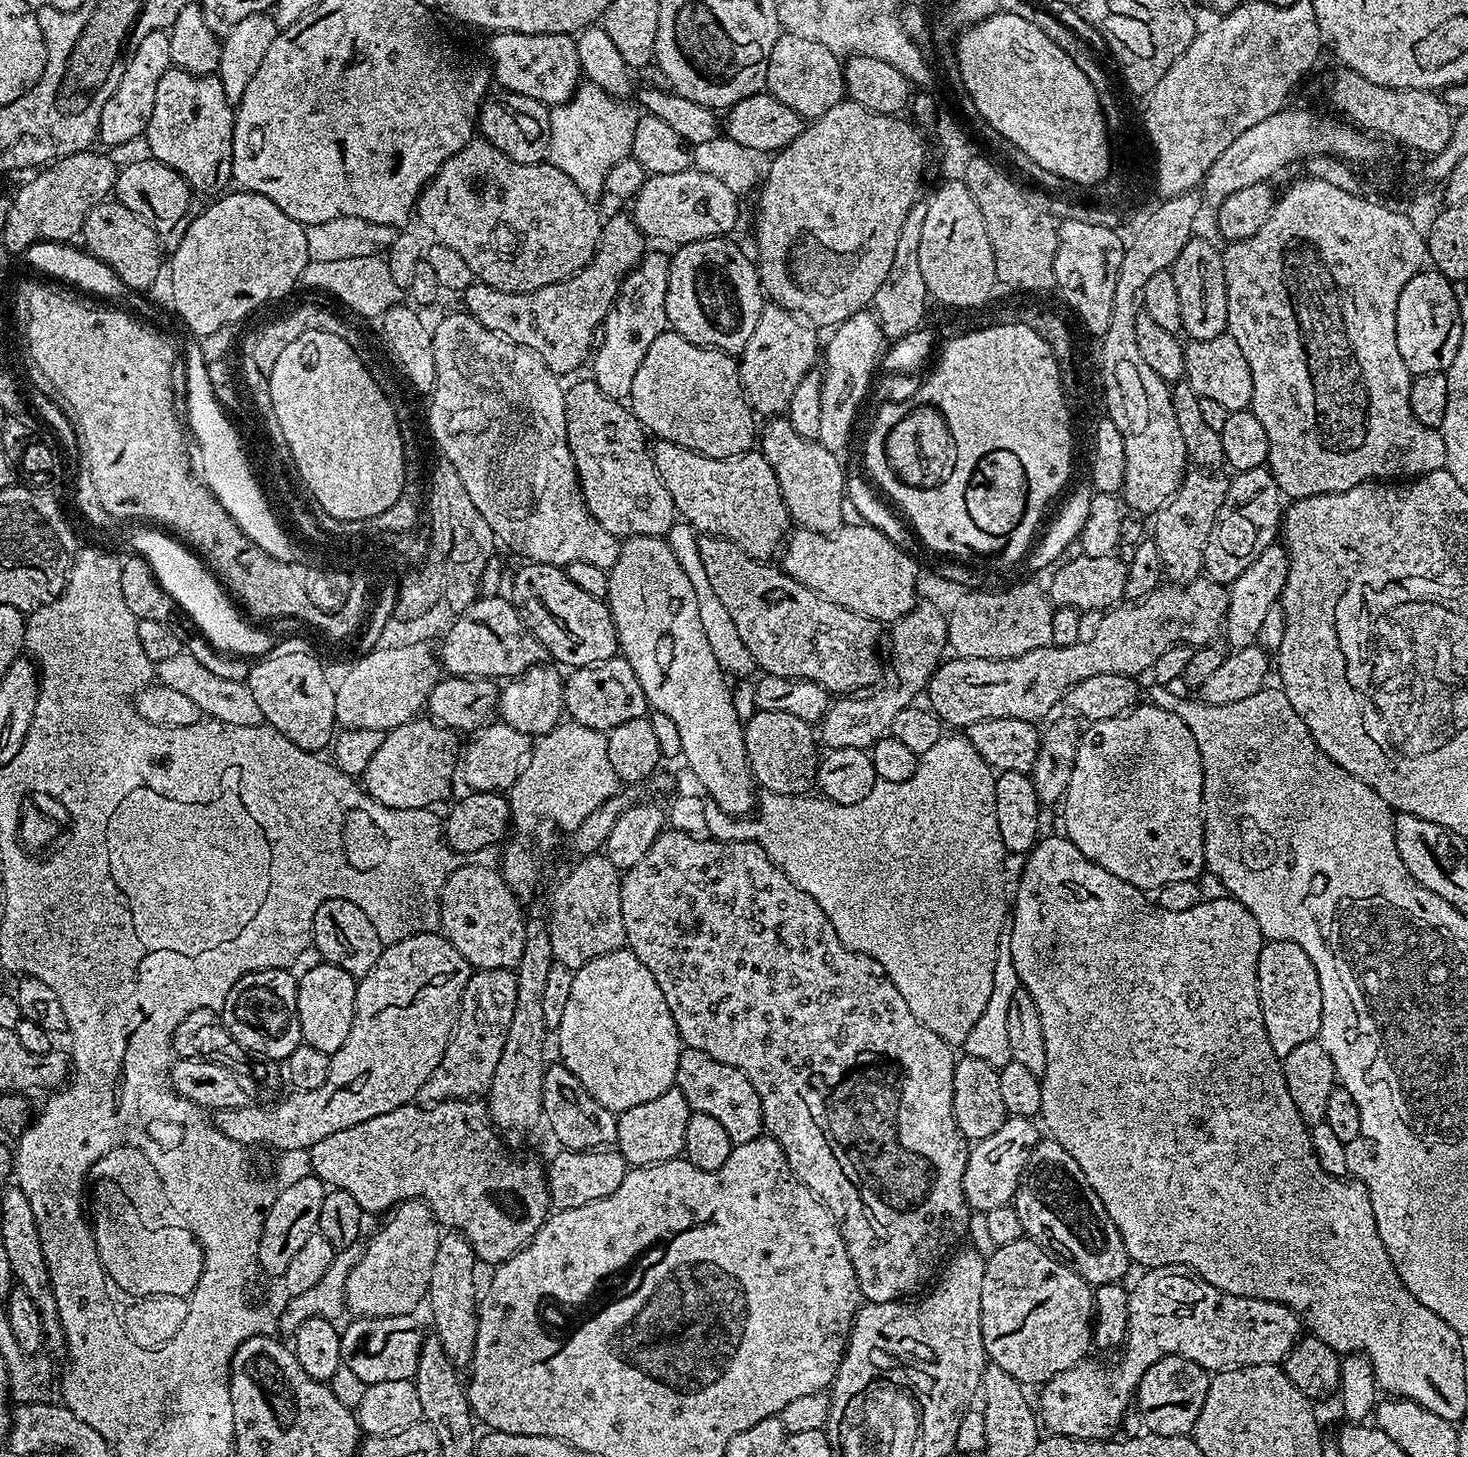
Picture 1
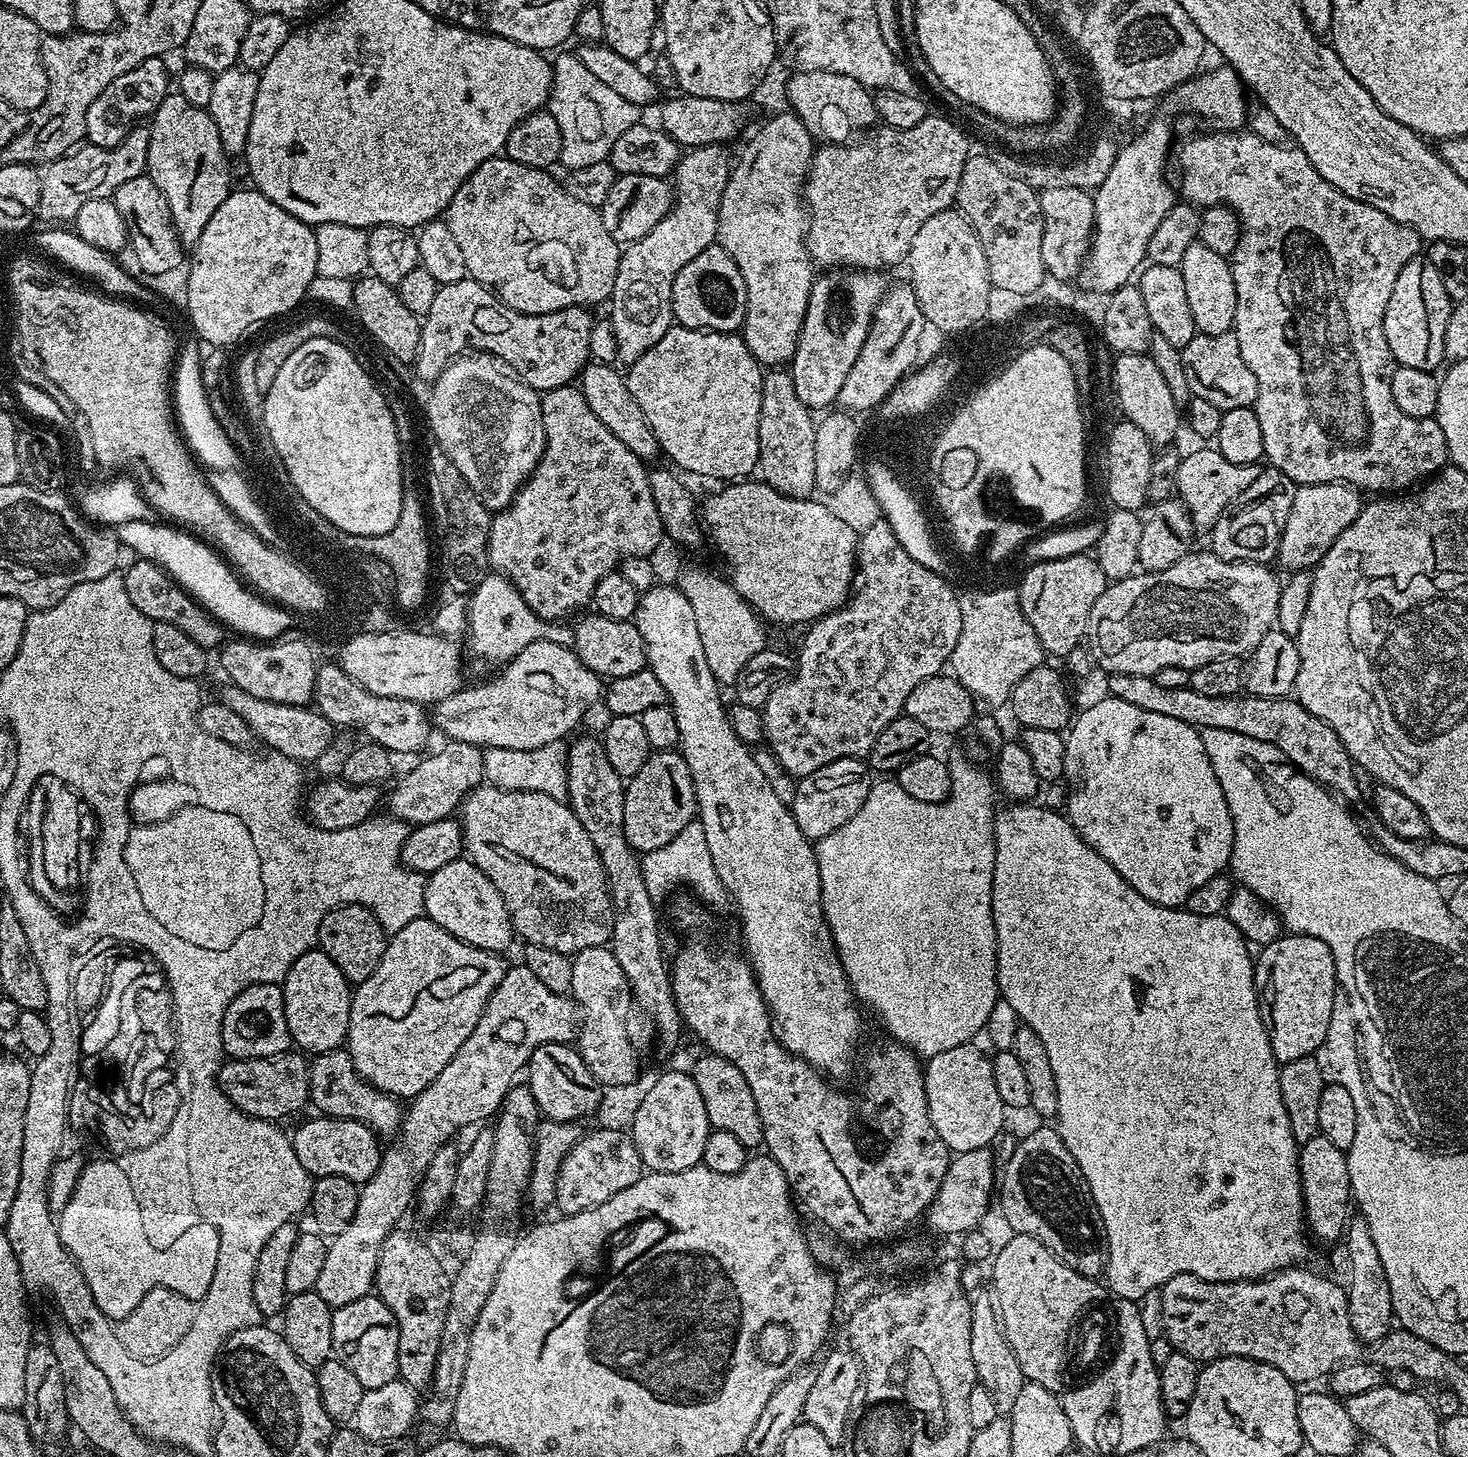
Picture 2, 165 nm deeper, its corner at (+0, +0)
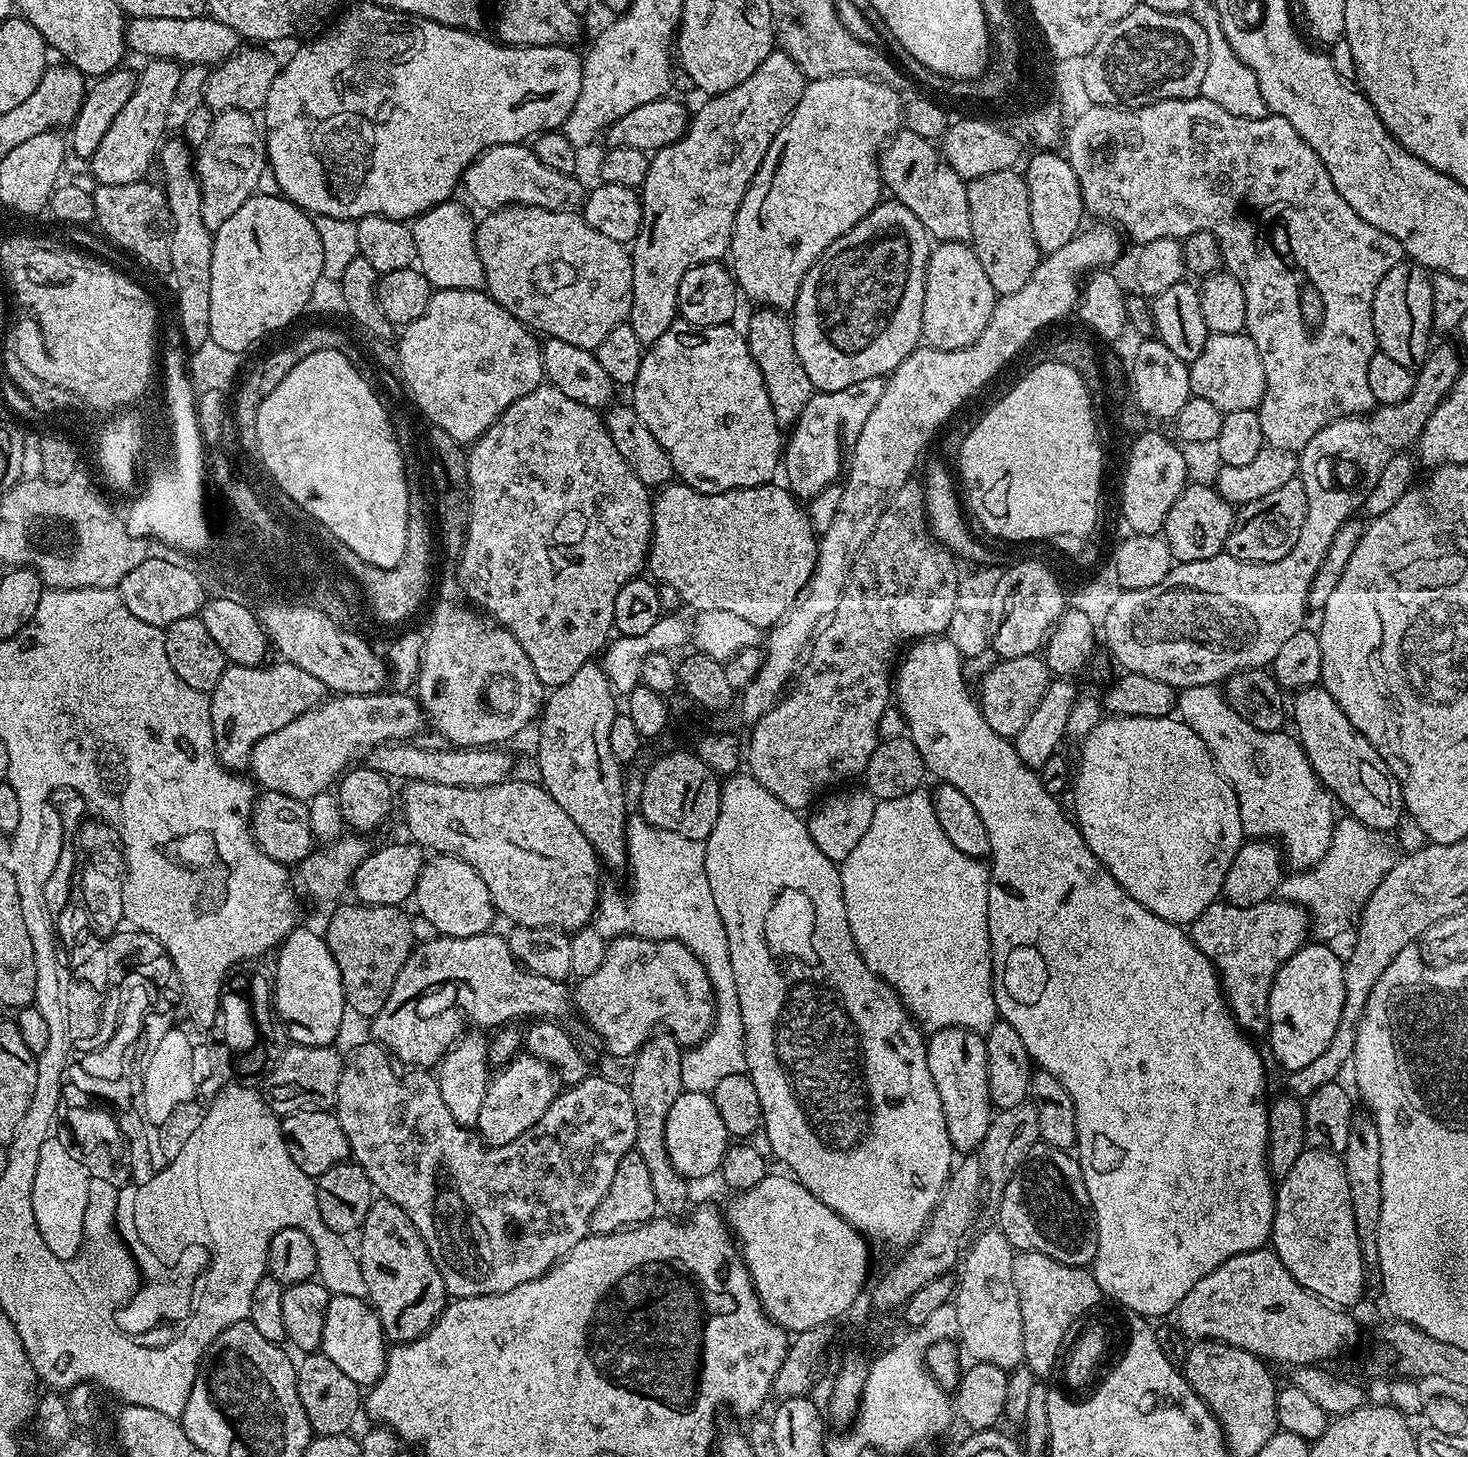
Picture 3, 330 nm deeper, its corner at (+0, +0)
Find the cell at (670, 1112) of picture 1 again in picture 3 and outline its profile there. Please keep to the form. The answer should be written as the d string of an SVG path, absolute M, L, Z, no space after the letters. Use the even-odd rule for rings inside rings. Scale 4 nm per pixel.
M681 1092L674 1106L670 1106L670 1115L666 1117L666 1154L670 1162L674 1162L674 1170L678 1170L678 1174L682 1174L689 1182L700 1180L703 1176L715 1177L719 1173L720 1163L729 1143L728 1131L718 1115L718 1106L714 1106L711 1095L706 1092Z

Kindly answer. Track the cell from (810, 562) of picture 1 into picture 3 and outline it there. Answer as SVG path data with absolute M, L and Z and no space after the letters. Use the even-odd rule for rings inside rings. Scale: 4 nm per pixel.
M673 482L664 485L655 493L652 502L652 542L648 545L648 558L646 561L647 571L650 573L653 581L674 586L678 590L681 601L685 605L696 608L697 613L712 610L726 610L726 614L738 614L739 617L746 619L751 625L761 630L771 630L790 610L798 590L808 584L810 574L816 565L816 549L818 547L817 537L812 531L812 524L808 520L808 513L802 507L801 501L793 496L787 487L779 488L776 482L759 484L756 488L735 488L725 492L696 492L689 484Z

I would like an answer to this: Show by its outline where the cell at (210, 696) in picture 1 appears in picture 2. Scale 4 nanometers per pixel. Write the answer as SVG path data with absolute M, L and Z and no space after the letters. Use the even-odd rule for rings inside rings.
M225 683L225 688L218 696L219 703L230 706L234 714L242 718L250 726L253 737L261 740L265 749L280 752L286 758L301 762L315 762L318 754L334 742L334 725L315 707L301 706L299 704L279 704L262 698L254 698L254 694L246 694L246 690L239 688L237 684Z

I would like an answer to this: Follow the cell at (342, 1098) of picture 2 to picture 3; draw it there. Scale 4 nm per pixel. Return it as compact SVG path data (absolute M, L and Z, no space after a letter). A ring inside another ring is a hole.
M367 1042L368 1044L360 1044L352 1053L347 1053L344 1069L342 1074L338 1078L338 1094L336 1095L336 1107L334 1114L338 1118L338 1122L342 1126L342 1130L346 1134L348 1139L348 1150L351 1159L355 1163L362 1166L362 1170L366 1170L366 1178L370 1178L373 1189L383 1199L394 1202L394 1206L402 1206L402 1210L406 1210L406 1218L410 1218L410 1222L414 1222L414 1226L418 1230L418 1234L426 1242L426 1246L430 1250L430 1258L434 1258L434 1266L438 1266L438 1274L442 1274L442 1282L446 1286L449 1297L459 1298L461 1296L489 1296L490 1294L502 1294L506 1290L514 1290L514 1286L522 1286L522 1282L530 1282L534 1278L544 1275L554 1267L558 1261L566 1254L570 1254L570 1250L574 1250L574 1246L578 1246L578 1242L582 1242L586 1237L590 1235L590 1229L588 1223L598 1202L602 1202L602 1198L606 1198L606 1194L610 1190L610 1186L614 1182L614 1174L618 1170L618 1162L626 1155L627 1152L633 1151L636 1147L636 1123L634 1122L634 1102L630 1102L630 1094L627 1087L623 1083L620 1084L616 1080L607 1080L604 1076L595 1076L595 1074L589 1074L584 1077L582 1082L565 1087L554 1098L554 1102L550 1102L550 1106L546 1110L546 1114L542 1114L542 1118L538 1118L538 1122L534 1122L534 1126L530 1126L530 1130L526 1130L518 1138L514 1138L514 1142L506 1142L506 1146L498 1146L497 1148L490 1148L479 1135L473 1129L461 1128L458 1122L454 1122L454 1117L450 1115L450 1110L446 1110L446 1102L442 1102L442 1094L440 1093L440 1087L436 1081L435 1075L428 1070L408 1070L404 1076L404 1080L400 1080L400 1076L396 1073L397 1065L394 1063L393 1057L390 1055L387 1048L383 1048L382 1045L375 1042Z

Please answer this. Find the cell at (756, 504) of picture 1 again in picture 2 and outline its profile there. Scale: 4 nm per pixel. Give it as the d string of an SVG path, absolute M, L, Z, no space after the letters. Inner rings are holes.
M585 364L584 371L578 377L580 393L586 398L586 406L590 406L594 418L598 418L598 422L602 422L602 426L606 426L606 430L610 430L610 434L614 434L614 438L626 446L626 450L642 461L651 462L655 456L661 455L660 447L654 438L654 430L650 430L650 422L646 422L646 414L642 414L642 406L638 406L634 394L630 394L625 373L619 370L619 367L611 364Z

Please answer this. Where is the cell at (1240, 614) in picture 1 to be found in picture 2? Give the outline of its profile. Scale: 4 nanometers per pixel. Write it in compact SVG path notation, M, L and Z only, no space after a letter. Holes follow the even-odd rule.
M1302 484L1297 487L1294 502L1290 506L1290 514L1286 518L1286 526L1282 530L1278 564L1285 568L1285 573L1303 572L1316 567L1316 563L1330 550L1330 546L1358 518L1362 507L1362 496L1351 484Z

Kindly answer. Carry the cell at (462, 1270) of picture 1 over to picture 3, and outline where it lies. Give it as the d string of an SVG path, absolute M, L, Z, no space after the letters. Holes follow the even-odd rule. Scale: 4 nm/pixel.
M518 1054L497 1072L500 1073L489 1079L486 1098L482 1098L482 1111L475 1126L480 1139L490 1148L506 1146L506 1142L514 1142L514 1138L530 1130L558 1095L557 1073L552 1065L537 1056Z

